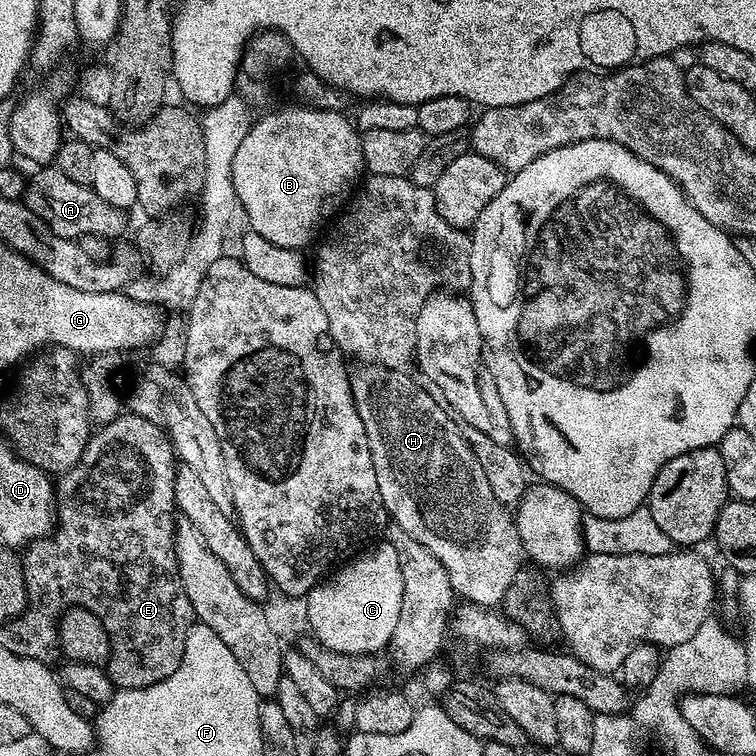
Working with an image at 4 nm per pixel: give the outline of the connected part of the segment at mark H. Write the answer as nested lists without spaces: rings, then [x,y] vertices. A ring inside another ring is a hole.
[[[376,364],[357,369],[356,373],[353,371],[349,375],[348,381],[358,418],[362,418],[362,426],[366,426],[366,442],[370,442],[370,458],[374,458],[374,474],[378,477],[384,509],[395,527],[422,542],[422,546],[426,546],[426,550],[446,566],[450,586],[461,601],[495,609],[503,601],[506,590],[510,590],[516,575],[522,571],[520,560],[525,559],[513,513],[494,498],[486,470],[476,457],[475,447],[471,443],[468,445],[467,438],[460,433],[461,425],[419,379],[411,380],[407,371],[380,368]]]

